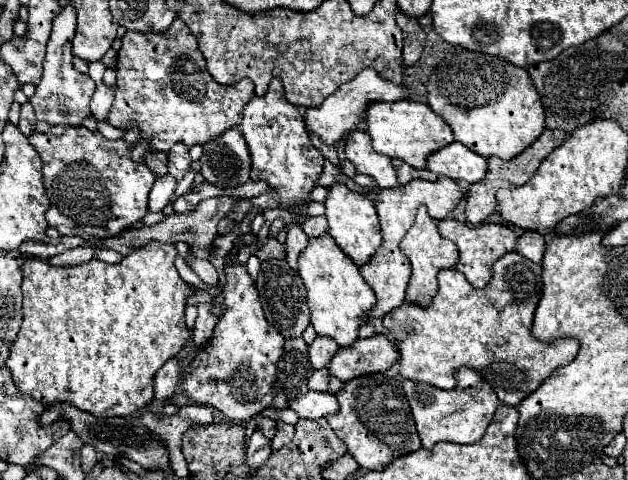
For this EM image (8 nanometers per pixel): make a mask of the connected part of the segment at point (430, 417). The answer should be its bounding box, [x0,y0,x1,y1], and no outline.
[403,368,499,450]

